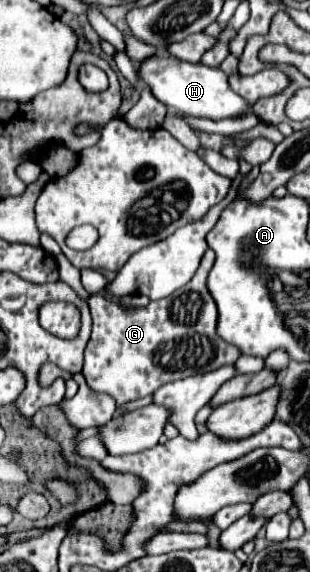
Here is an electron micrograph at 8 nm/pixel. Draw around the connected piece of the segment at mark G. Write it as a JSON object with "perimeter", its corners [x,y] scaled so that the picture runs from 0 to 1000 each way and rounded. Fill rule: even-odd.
{"perimeter":[[[671,437],[639,476],[600,500],[523,524],[484,528],[465,538],[406,538],[394,528],[355,524],[335,514],[284,521],[303,566],[271,615],[265,654],[303,685],[355,689],[381,710],[394,710],[406,703],[490,692],[497,682],[555,664],[684,650],[710,640],[755,636],[774,626],[781,615],[761,605],[716,598],[697,580],[703,538],[665,503],[684,462],[690,441]]]}

